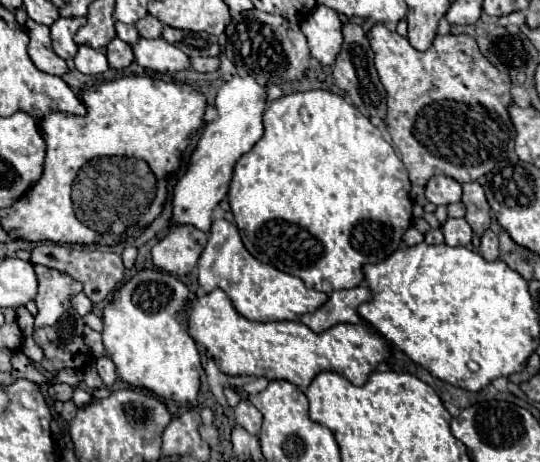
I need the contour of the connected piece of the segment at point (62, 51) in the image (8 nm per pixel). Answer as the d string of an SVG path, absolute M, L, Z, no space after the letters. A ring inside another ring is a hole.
M59 18L51 26L51 40L53 50L63 60L69 60L77 54L77 44L73 42L75 32L87 22L87 18Z

